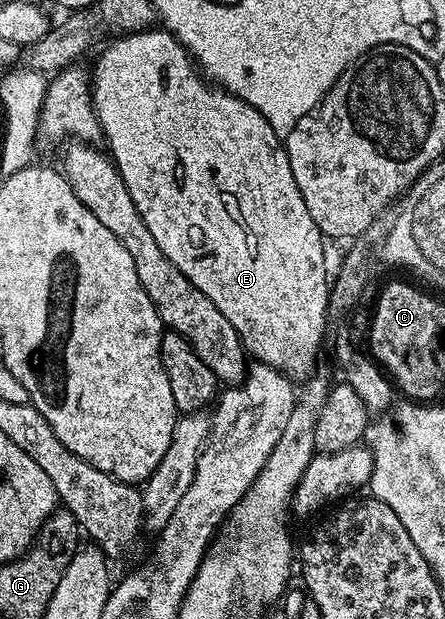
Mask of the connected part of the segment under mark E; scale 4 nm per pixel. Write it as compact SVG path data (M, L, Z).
M149 28L141 30L138 33L123 34L106 43L108 44L103 48L102 55L98 58L98 63L95 64L94 70L92 69L94 110L98 114L98 123L102 125L104 142L110 145L110 147L108 147L108 153L110 157L113 158L114 164L118 167L120 176L128 188L128 196L132 196L132 204L136 204L136 212L140 212L144 224L148 224L148 232L152 232L152 237L156 240L156 244L160 244L160 252L164 252L164 256L168 256L168 260L172 260L172 264L176 264L176 268L180 268L180 272L184 272L184 276L188 276L188 280L192 280L192 284L196 284L196 288L200 288L200 292L204 292L204 296L208 296L208 300L212 300L212 304L216 304L216 308L220 308L220 312L224 312L224 316L228 316L228 324L232 324L232 328L236 328L242 345L246 347L247 355L249 355L251 359L281 370L289 375L291 379L305 379L307 375L313 371L310 369L313 368L314 361L318 358L318 349L321 348L322 337L326 334L326 314L328 315L328 311L330 310L331 279L328 277L328 274L326 278L326 250L322 247L324 236L320 232L320 228L316 228L316 220L312 220L312 215L308 213L308 204L304 204L304 196L300 196L300 188L296 188L296 176L292 176L292 164L288 164L288 156L286 155L283 139L276 136L272 124L268 124L268 120L264 120L264 116L260 112L256 112L256 108L252 108L252 104L240 100L235 94L230 94L228 91L207 81L200 73L190 53L180 45L177 38L175 38L169 30L165 28Z

